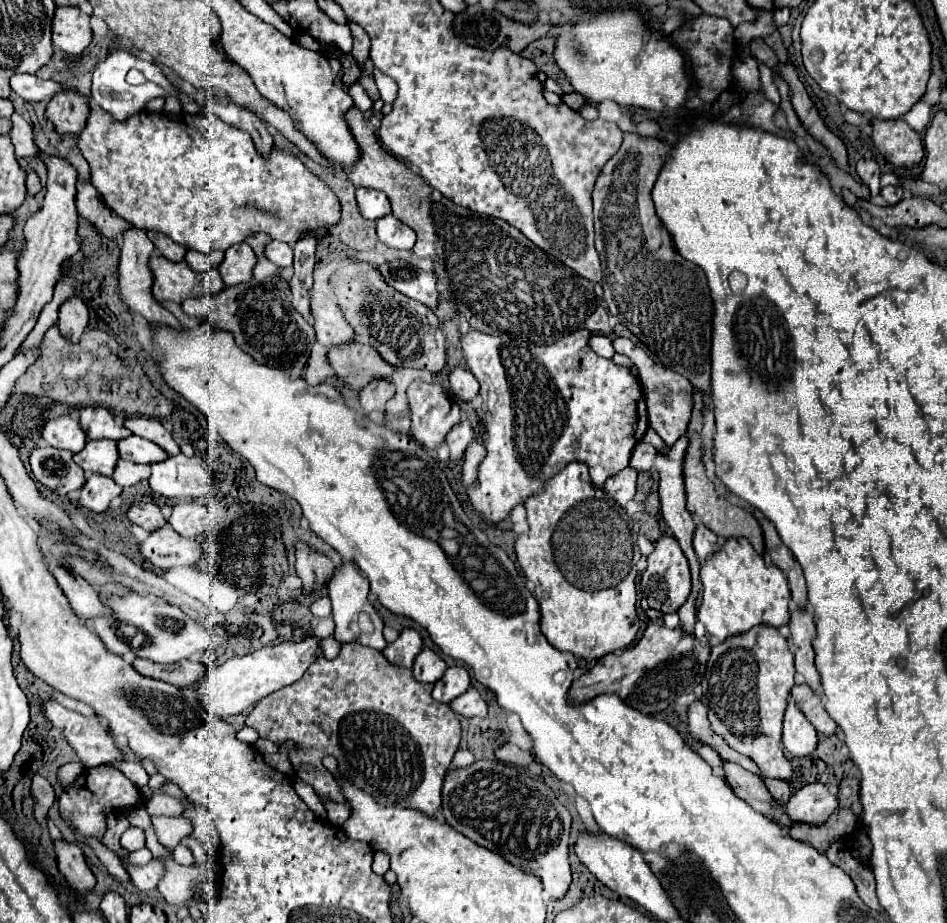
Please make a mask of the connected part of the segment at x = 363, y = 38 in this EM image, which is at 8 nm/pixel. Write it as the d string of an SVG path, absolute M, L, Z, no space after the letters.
M349 19L347 23L349 23L349 27L353 35L353 46L351 50L351 55L356 60L357 65L359 65L359 67L363 67L366 60L369 58L371 45L370 39L361 26L353 23Z

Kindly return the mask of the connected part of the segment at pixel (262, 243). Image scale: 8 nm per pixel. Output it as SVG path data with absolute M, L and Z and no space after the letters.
M251 233L245 241L253 247L253 251L255 251L255 255L257 255L259 261L267 259L267 257L263 257L263 247L267 247L267 243L271 241L271 237L267 233Z

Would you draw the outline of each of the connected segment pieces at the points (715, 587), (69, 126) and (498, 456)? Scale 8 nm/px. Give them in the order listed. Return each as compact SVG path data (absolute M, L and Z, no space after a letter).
M747 539L721 541L721 549L701 565L701 583L703 597L697 619L719 643L733 635L747 633L761 623L775 629L789 623L791 593L789 583L785 581L785 573L779 567L769 565L765 557L757 555Z
M75 91L57 93L49 101L45 117L53 123L53 127L59 135L77 135L89 117L87 97L83 97Z
M473 329L461 339L465 363L481 383L481 413L489 433L485 441L487 457L479 465L479 485L469 489L471 505L485 521L501 523L515 505L541 493L545 483L573 461L585 463L591 483L599 487L603 487L607 477L629 465L633 447L649 427L645 393L639 377L629 367L597 357L589 347L589 337L591 331L579 329L553 345L535 345L517 341L511 335L493 337Z

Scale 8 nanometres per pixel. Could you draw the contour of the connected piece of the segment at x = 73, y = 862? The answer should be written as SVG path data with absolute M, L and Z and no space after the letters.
M57 841L55 853L57 853L59 871L65 875L67 885L71 887L71 891L77 897L83 897L87 891L91 891L95 887L95 875L87 867L79 845L67 843L67 841Z

